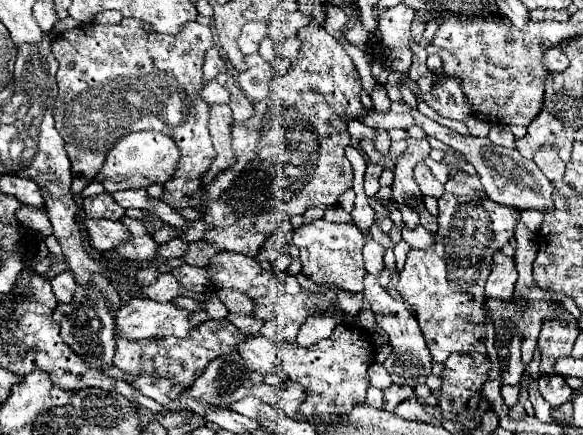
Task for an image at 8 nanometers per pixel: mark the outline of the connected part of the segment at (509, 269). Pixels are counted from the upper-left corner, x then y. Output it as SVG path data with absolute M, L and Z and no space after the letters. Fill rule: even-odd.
M498 251L492 261L492 273L486 283L486 299L492 297L500 301L510 301L516 279L518 279L518 271L514 259Z

